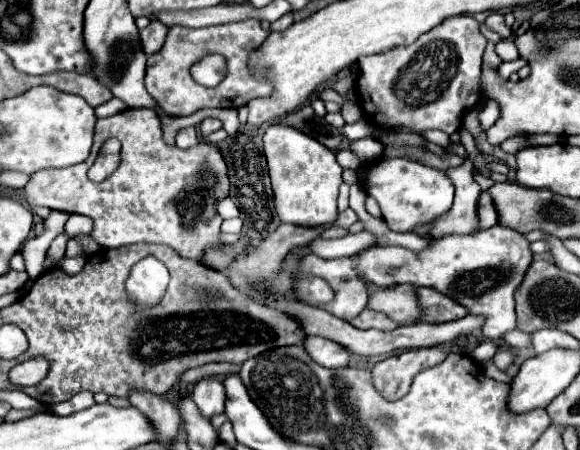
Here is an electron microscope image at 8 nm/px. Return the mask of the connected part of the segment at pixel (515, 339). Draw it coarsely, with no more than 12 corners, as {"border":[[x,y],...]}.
{"border":[[514,329],[502,337],[510,347],[530,345],[530,335]]}

